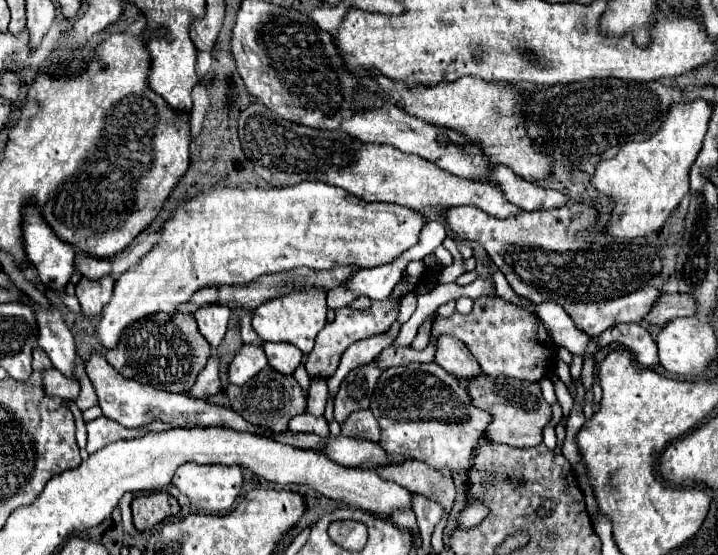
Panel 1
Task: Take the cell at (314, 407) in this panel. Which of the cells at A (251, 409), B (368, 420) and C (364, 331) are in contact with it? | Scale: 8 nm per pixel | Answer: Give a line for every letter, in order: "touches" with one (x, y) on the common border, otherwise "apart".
A: touches (307, 400)
B: apart
C: touches (319, 377)

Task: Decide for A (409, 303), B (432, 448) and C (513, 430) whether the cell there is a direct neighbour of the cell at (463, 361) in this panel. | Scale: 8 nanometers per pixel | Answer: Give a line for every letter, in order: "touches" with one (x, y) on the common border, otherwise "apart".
A: apart
B: touches (449, 372)
C: touches (474, 377)

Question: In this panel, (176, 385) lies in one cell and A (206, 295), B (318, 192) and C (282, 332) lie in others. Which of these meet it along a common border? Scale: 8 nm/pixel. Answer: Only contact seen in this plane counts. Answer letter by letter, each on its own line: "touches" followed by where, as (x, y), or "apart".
A: touches (184, 312)
B: touches (136, 321)
C: apart

